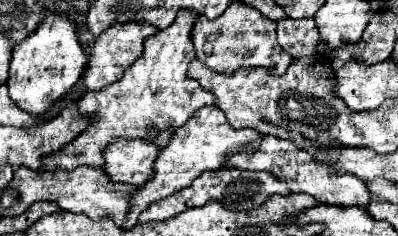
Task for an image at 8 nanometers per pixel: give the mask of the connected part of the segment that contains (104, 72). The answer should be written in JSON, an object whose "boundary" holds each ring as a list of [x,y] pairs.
{"boundary":[[[117,23],[113,27],[109,27],[105,33],[99,35],[91,57],[89,57],[89,65],[87,71],[83,75],[83,83],[87,85],[87,89],[95,91],[95,89],[103,89],[115,81],[119,81],[123,77],[123,73],[127,71],[127,67],[131,67],[141,55],[143,55],[143,41],[151,35],[155,35],[159,29],[155,25],[147,25],[147,23]]]}

